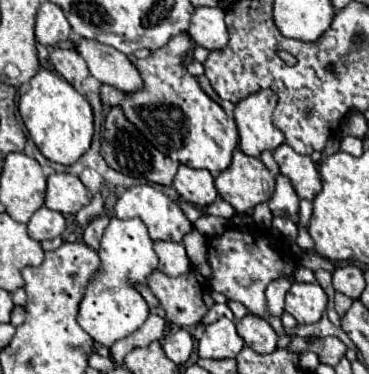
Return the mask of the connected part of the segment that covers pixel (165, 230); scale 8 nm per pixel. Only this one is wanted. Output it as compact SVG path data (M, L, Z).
M134 185L134 187L124 189L124 193L118 197L118 201L114 205L114 215L118 219L130 219L130 217L142 219L144 225L148 227L148 235L152 241L156 241L156 239L182 241L182 237L192 231L192 223L182 213L178 203L172 201L170 197L166 197L162 191L150 187L150 185Z

